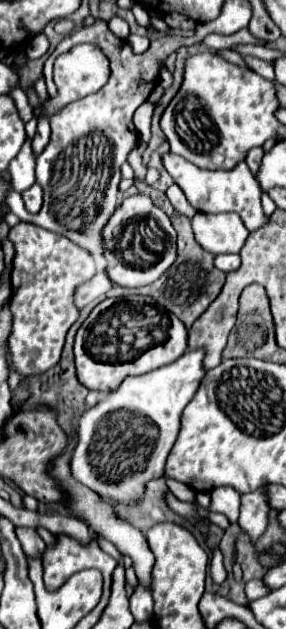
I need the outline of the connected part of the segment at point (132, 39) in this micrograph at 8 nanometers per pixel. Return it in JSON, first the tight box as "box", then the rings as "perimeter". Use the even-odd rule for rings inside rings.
{"box":[127,35,149,53],"perimeter":[[[129,35],[127,43],[131,45],[131,49],[135,53],[145,53],[149,49],[149,37],[141,37],[141,35]]]}

